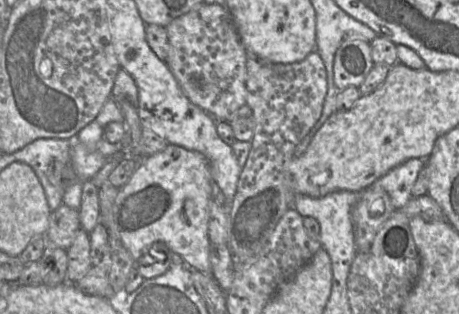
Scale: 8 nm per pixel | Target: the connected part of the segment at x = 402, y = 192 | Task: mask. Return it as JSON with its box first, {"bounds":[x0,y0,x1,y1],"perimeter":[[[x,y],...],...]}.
{"bounds":[366,159,425,210],"perimeter":[[[409,159],[390,170],[366,189],[386,192],[395,210],[401,209],[413,198],[412,187],[425,165],[425,159]]]}

